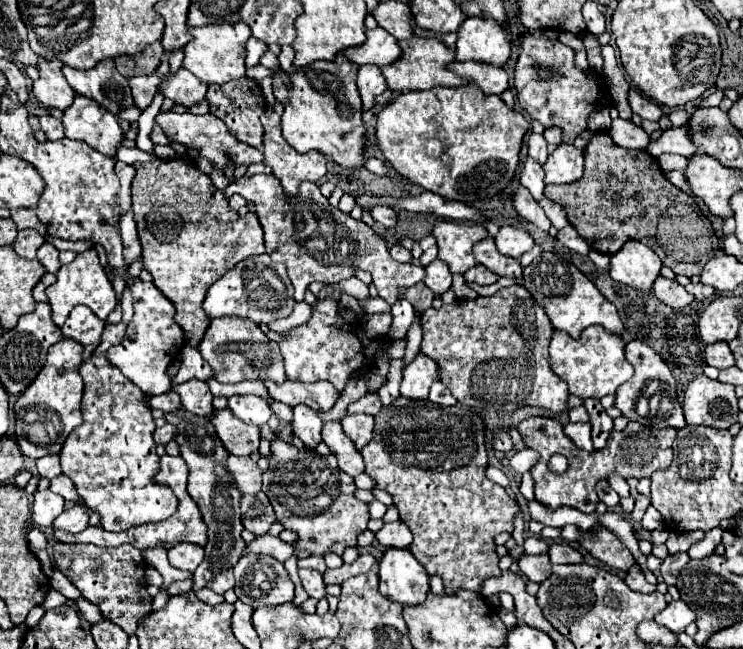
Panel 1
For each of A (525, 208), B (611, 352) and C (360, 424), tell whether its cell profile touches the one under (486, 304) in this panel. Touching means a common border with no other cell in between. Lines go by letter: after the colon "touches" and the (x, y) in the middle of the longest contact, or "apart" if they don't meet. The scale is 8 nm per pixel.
A: apart
B: touches (550, 366)
C: apart

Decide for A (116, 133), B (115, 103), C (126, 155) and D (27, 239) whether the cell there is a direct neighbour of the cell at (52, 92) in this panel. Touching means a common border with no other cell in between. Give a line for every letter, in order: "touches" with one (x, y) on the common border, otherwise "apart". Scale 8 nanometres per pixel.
A: touches (70, 104)
B: touches (67, 81)
C: apart
D: apart

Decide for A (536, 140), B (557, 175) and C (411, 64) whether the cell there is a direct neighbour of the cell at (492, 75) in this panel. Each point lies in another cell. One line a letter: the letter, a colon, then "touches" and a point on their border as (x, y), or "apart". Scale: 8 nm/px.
A: apart
B: apart
C: touches (454, 72)

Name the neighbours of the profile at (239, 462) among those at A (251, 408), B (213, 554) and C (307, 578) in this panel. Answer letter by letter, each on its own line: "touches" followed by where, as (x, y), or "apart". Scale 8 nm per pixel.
A: apart
B: touches (231, 476)
C: apart

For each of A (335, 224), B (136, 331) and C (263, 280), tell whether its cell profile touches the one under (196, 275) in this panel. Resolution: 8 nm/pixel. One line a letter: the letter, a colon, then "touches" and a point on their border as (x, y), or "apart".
A: touches (262, 230)
B: touches (174, 310)
C: touches (221, 277)

